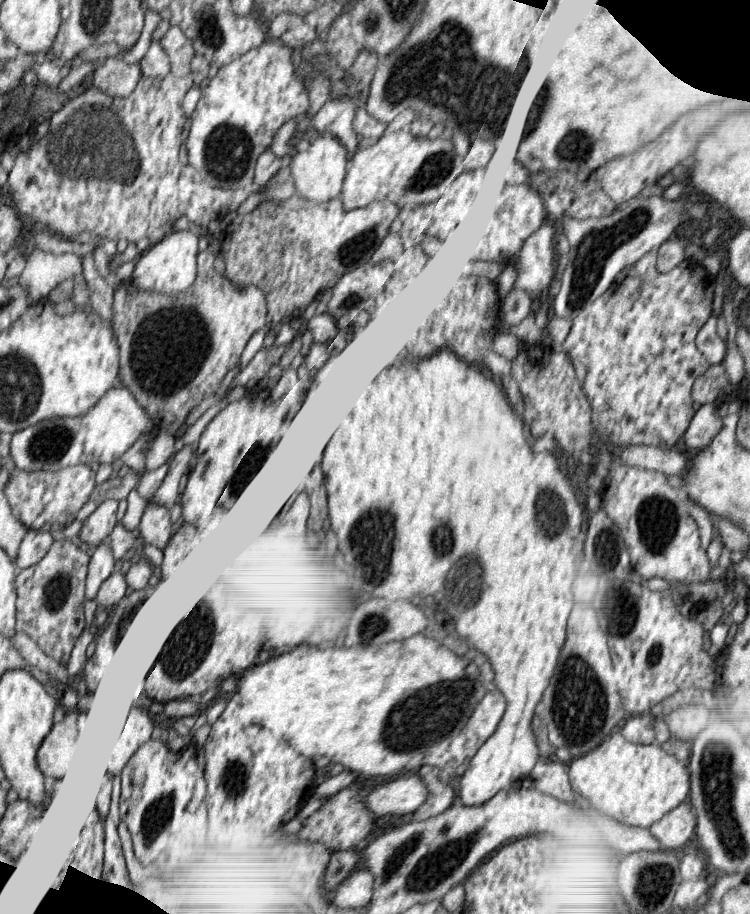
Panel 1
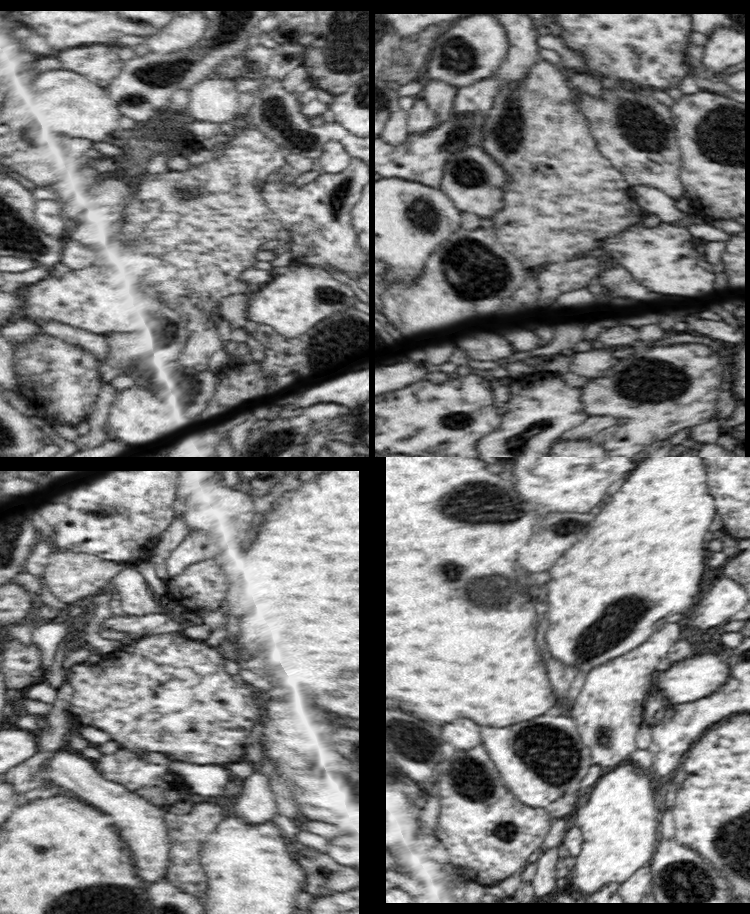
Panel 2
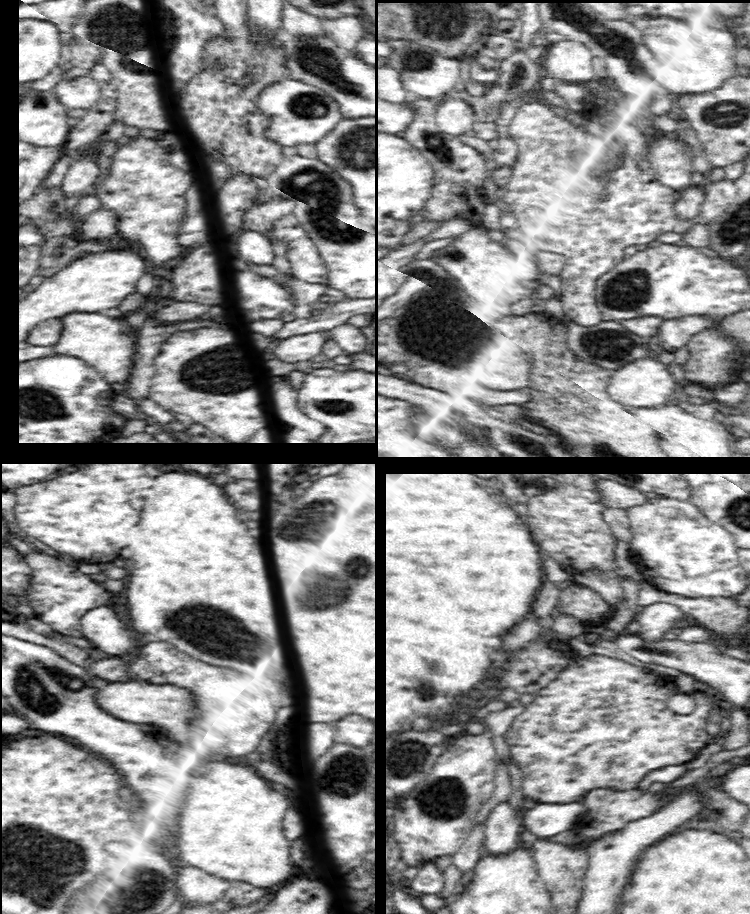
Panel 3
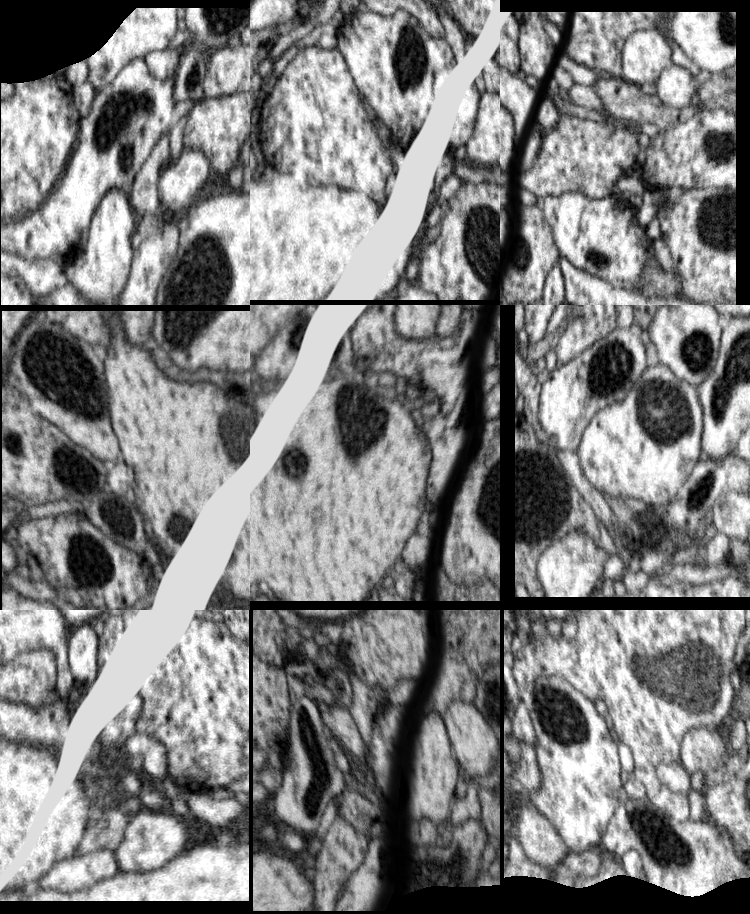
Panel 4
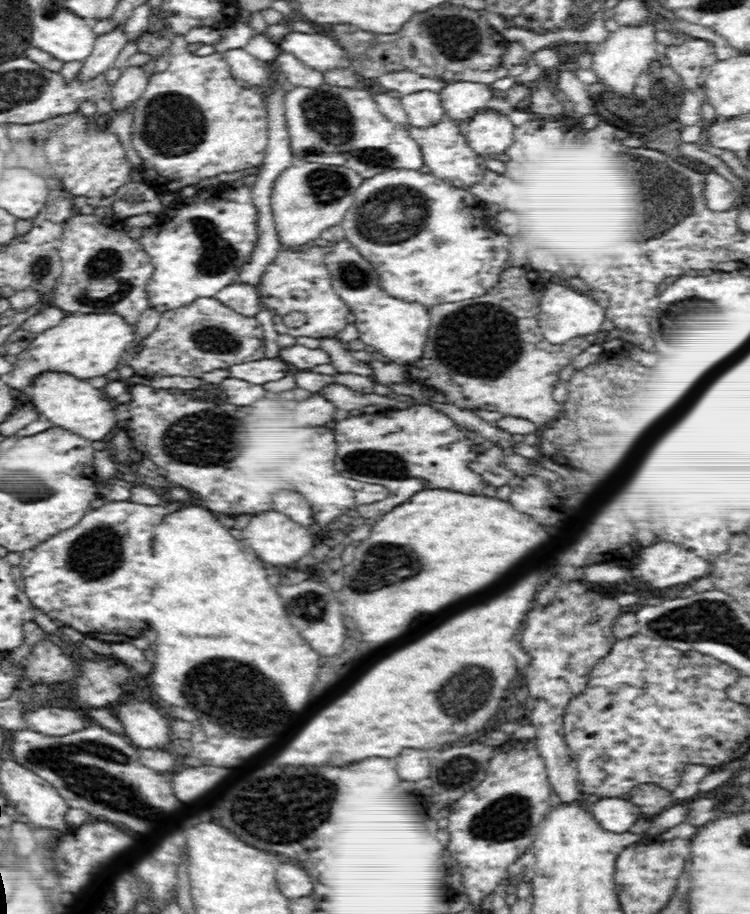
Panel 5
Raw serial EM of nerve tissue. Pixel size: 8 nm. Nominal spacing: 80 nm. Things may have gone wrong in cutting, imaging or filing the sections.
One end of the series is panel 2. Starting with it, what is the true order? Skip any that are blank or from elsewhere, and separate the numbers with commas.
2, 3, 4, 1, 5

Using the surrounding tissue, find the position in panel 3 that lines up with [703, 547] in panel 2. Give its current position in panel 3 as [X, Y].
[132, 573]

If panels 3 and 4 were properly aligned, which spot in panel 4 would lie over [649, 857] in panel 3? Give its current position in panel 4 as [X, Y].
[37, 758]

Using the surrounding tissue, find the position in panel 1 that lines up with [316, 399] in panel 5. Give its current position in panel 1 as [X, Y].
[148, 522]

